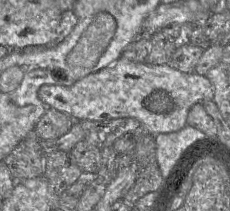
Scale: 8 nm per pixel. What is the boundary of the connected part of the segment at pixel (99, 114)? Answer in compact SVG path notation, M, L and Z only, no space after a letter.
M120 57L113 64L81 78L71 86L44 84L38 90L38 97L48 106L70 115L75 121L108 121L131 117L140 122L143 131L156 135L176 132L185 127L190 108L196 103L213 100L214 88L205 75L184 73L169 64L151 65Z

